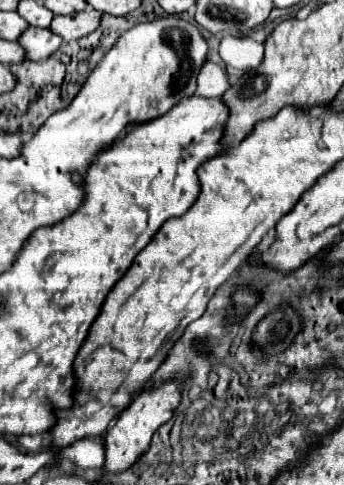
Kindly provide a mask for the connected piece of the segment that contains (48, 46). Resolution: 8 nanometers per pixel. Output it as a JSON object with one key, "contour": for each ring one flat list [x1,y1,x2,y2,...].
{"contour":[[29,27,21,37,19,43,27,51,27,59,31,61,45,61,53,51,59,49,63,43,61,37,51,33,51,29,41,29,41,27]]}

